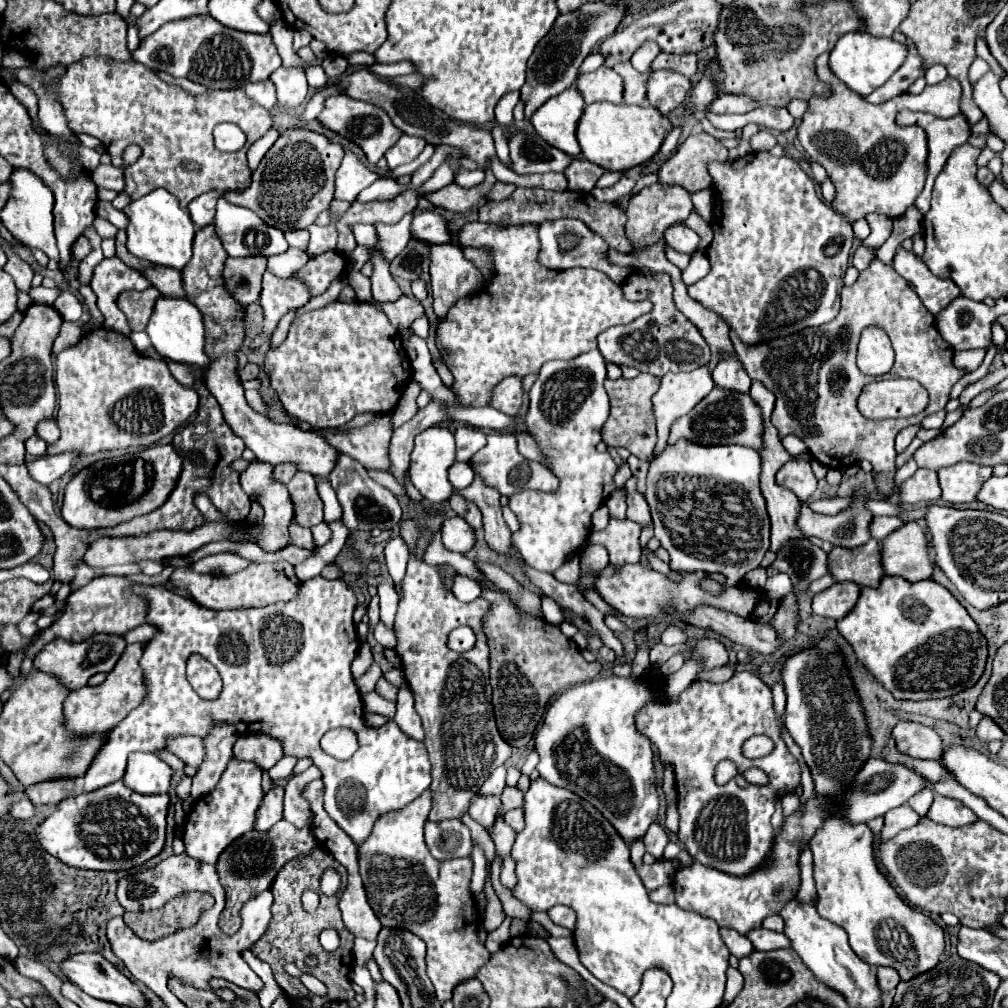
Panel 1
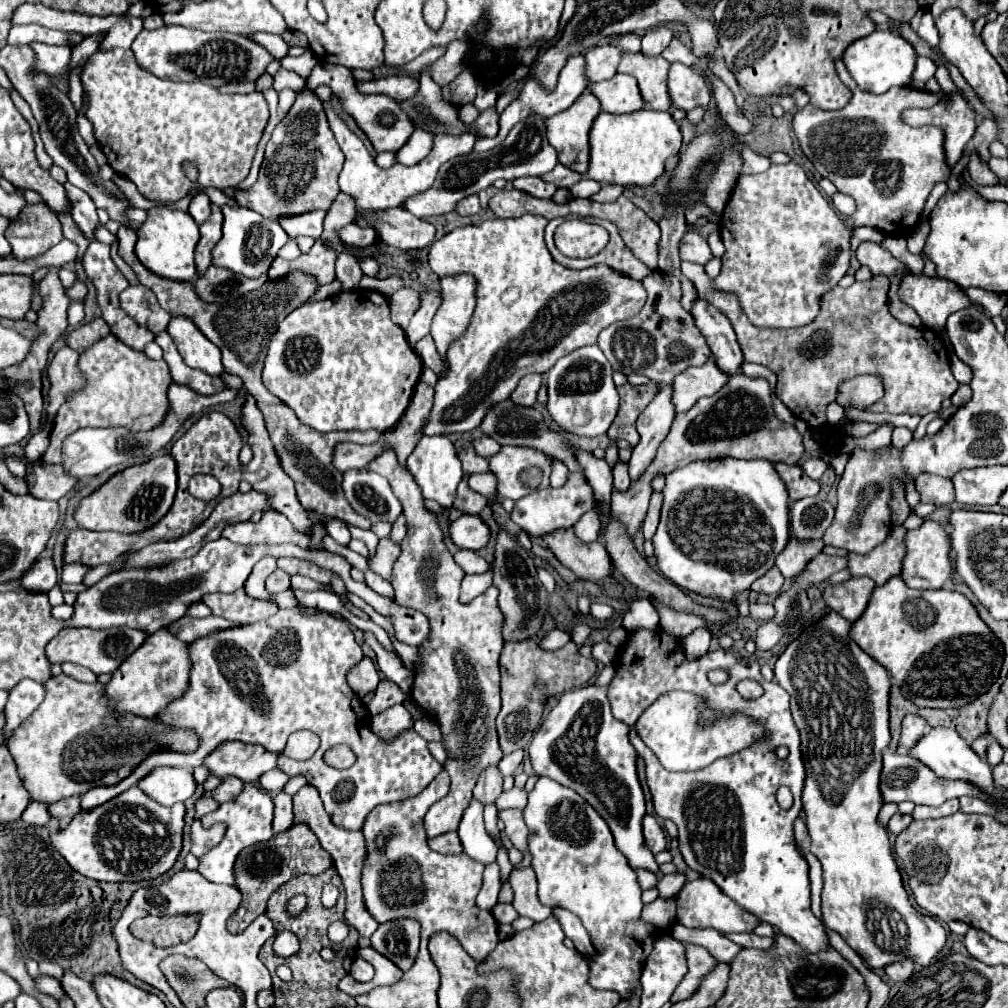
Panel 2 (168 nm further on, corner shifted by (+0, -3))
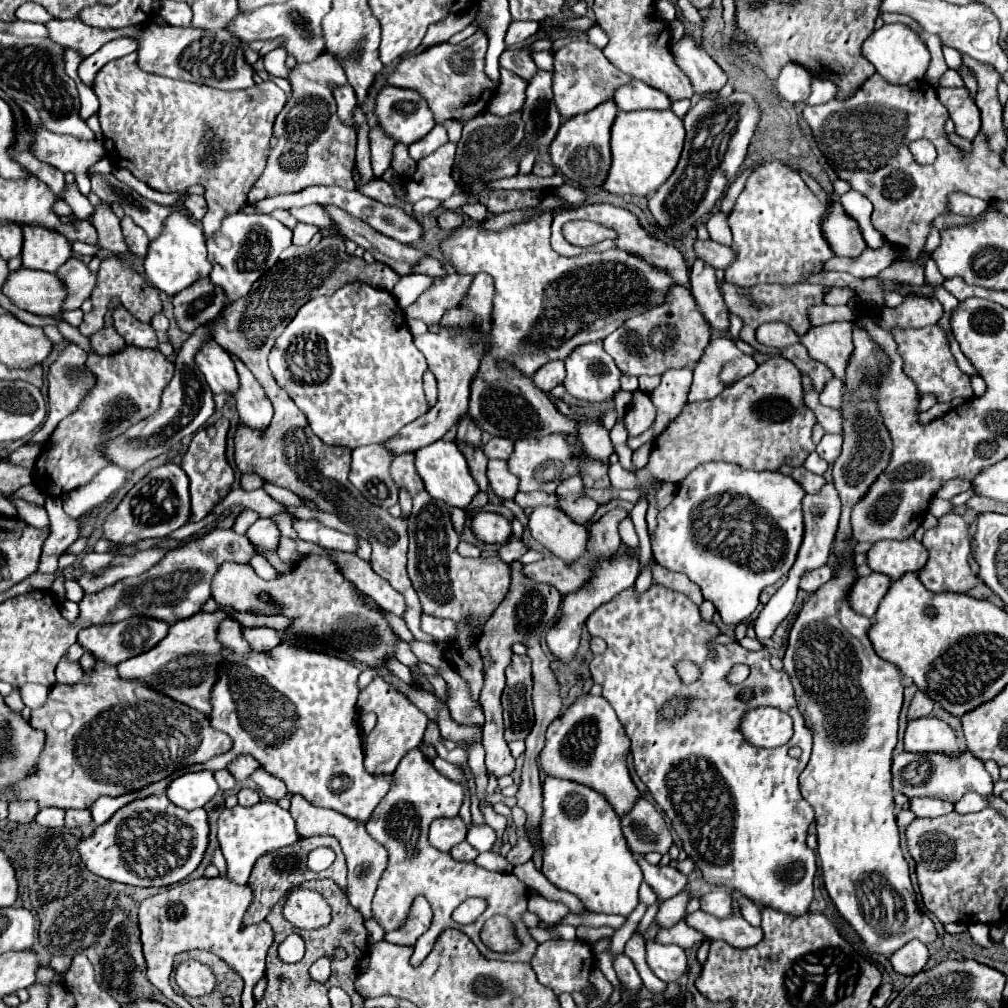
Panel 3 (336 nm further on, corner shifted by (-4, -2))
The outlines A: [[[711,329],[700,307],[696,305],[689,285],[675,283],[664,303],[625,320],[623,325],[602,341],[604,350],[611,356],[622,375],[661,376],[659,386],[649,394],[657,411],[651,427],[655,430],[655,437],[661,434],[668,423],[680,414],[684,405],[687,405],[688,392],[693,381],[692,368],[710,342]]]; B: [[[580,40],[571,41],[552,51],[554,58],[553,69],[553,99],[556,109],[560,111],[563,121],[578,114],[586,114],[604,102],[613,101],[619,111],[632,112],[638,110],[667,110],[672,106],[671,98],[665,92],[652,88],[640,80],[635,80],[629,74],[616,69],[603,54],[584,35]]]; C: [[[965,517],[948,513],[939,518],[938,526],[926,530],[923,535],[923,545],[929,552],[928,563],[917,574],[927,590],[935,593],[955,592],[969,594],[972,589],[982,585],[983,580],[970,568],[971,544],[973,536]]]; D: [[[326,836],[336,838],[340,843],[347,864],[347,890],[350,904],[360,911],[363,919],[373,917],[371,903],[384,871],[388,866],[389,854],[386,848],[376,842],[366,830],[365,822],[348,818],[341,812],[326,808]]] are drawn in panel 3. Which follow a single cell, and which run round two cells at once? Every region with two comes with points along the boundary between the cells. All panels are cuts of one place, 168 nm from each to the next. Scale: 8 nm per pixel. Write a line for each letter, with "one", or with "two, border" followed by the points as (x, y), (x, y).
A: two, border (691, 368), (689, 366), (673, 366), (666, 369), (661, 375)
B: two, border (632, 78), (614, 92), (613, 100)
C: one
D: one

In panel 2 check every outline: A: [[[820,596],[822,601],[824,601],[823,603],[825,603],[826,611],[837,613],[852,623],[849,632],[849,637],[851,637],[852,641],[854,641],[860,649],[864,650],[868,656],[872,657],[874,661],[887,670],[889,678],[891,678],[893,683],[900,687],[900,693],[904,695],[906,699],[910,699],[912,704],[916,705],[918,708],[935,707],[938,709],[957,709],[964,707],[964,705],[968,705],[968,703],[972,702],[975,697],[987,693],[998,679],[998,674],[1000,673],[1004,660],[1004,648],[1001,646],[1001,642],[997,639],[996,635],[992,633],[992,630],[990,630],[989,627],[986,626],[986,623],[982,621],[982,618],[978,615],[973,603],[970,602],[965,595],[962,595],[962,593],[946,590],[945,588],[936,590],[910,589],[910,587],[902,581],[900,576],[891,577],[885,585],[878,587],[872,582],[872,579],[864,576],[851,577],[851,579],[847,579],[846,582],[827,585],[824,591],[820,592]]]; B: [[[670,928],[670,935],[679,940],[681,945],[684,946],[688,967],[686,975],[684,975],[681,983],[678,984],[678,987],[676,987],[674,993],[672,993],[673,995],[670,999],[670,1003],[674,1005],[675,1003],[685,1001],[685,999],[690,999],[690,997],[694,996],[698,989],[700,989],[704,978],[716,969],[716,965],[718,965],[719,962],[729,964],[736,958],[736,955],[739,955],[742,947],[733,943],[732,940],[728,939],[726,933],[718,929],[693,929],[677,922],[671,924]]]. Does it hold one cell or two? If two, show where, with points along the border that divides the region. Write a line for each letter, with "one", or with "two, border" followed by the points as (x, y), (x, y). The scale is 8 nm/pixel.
A: two, border (876, 585), (871, 591), (867, 605), (852, 623)
B: two, border (681, 942), (692, 942), (703, 946), (718, 962)

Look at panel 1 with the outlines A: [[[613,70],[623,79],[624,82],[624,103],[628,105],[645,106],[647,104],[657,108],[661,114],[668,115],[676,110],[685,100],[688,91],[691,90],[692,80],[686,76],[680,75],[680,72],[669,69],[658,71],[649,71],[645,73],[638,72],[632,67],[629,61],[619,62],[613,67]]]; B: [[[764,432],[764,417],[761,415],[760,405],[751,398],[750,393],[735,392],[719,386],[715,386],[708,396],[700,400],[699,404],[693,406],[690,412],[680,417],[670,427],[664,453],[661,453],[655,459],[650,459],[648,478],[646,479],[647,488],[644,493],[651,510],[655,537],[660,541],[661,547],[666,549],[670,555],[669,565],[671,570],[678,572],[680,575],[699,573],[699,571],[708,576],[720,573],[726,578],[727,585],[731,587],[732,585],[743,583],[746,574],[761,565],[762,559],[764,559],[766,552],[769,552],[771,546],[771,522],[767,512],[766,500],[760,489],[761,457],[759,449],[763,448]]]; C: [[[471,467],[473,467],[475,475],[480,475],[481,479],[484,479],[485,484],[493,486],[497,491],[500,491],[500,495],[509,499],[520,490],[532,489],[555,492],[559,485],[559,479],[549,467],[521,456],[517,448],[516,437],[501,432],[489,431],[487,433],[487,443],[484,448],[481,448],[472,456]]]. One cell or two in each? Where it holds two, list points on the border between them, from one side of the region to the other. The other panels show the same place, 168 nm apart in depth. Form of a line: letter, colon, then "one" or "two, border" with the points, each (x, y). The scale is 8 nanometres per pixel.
A: two, border (651, 71), (646, 82), (646, 101), (648, 103)
B: two, border (667, 445), (686, 439), (704, 445), (735, 443), (758, 451)
C: one

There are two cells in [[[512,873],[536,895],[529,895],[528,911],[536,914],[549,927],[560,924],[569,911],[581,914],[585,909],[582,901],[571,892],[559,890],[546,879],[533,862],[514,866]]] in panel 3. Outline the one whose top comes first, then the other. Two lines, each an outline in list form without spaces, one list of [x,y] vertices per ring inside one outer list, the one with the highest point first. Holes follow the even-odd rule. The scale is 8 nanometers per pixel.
[[[528,861],[519,866],[514,866],[512,873],[528,886],[530,891],[535,891],[551,900],[563,902],[569,907],[569,911],[581,914],[585,909],[582,901],[571,892],[559,890],[549,880],[546,879],[541,870],[533,862]]]
[[[536,893],[536,895],[529,895],[528,911],[536,914],[547,926],[554,927],[568,914],[569,907],[563,902],[554,901]]]

